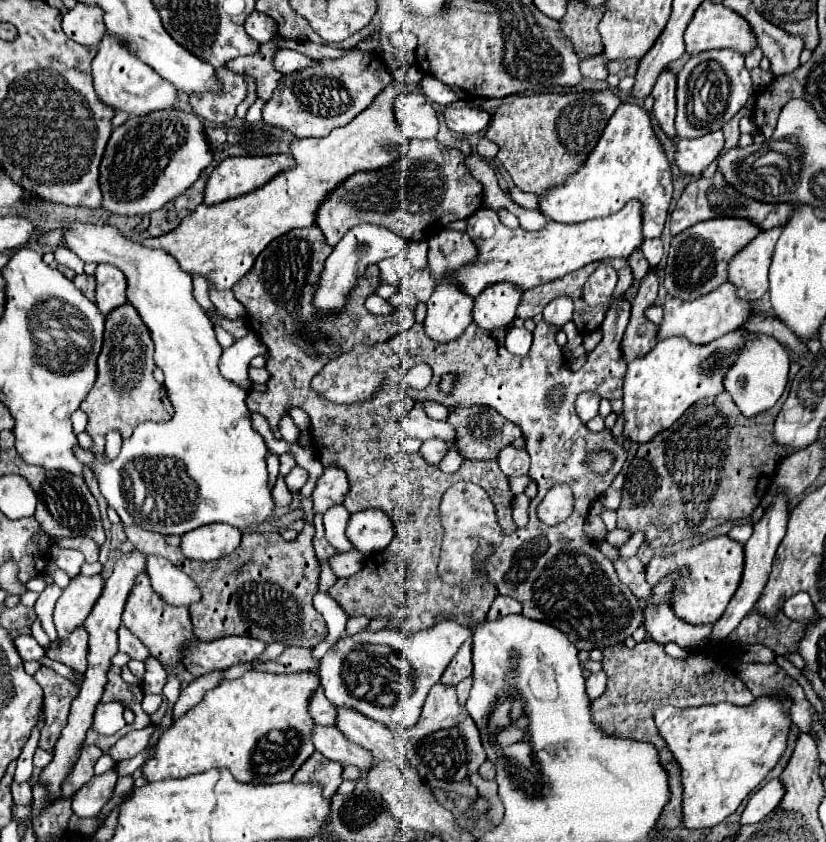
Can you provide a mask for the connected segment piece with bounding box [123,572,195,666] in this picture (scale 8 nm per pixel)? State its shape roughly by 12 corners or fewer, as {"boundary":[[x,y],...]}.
{"boundary":[[135,578],[123,624],[165,666],[195,640],[189,610]]}

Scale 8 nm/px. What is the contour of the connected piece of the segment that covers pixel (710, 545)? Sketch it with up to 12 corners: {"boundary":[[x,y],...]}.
{"boundary":[[715,536],[655,554],[649,586],[687,568],[671,610],[715,624],[739,588],[743,544]]}

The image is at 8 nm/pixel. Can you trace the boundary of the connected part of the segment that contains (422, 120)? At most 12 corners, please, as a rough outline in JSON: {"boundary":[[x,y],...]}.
{"boundary":[[399,94],[395,120],[405,138],[435,138],[439,120],[425,94]]}

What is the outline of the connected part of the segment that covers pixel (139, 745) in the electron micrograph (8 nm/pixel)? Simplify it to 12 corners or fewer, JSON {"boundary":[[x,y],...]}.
{"boundary":[[155,726],[127,732],[111,748],[117,762],[137,756],[149,742]]}

